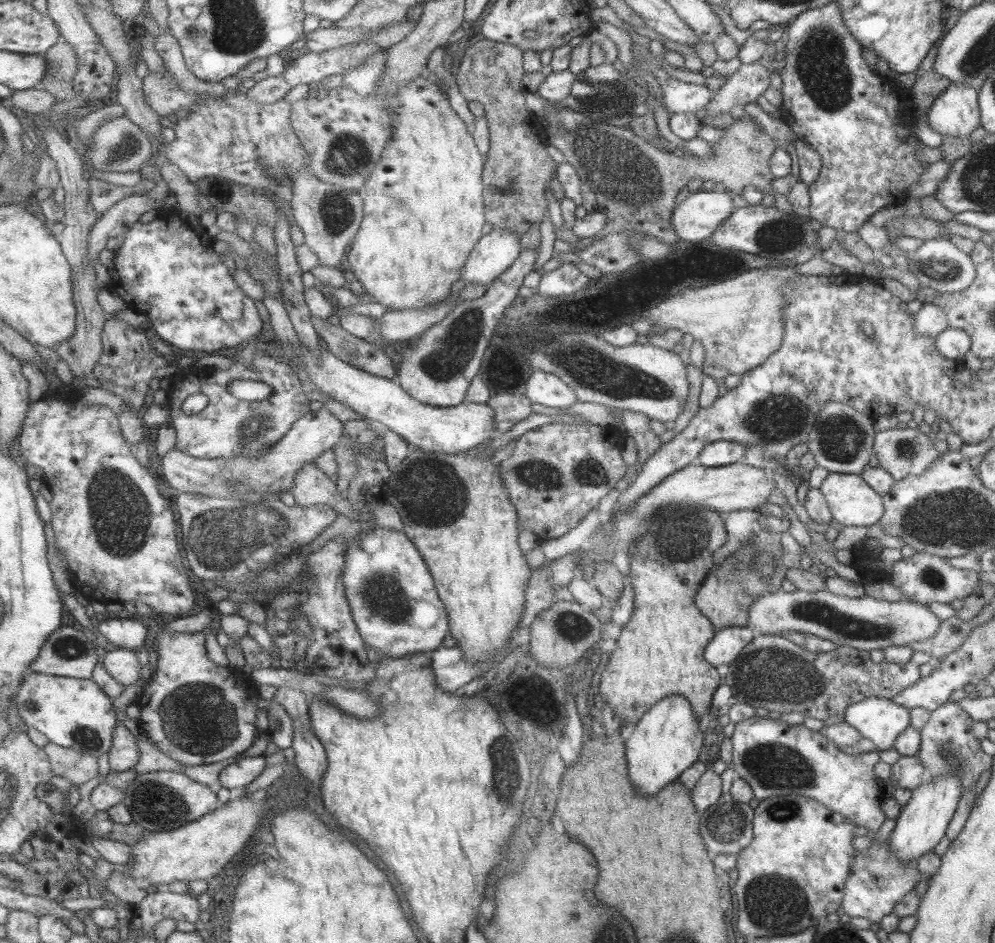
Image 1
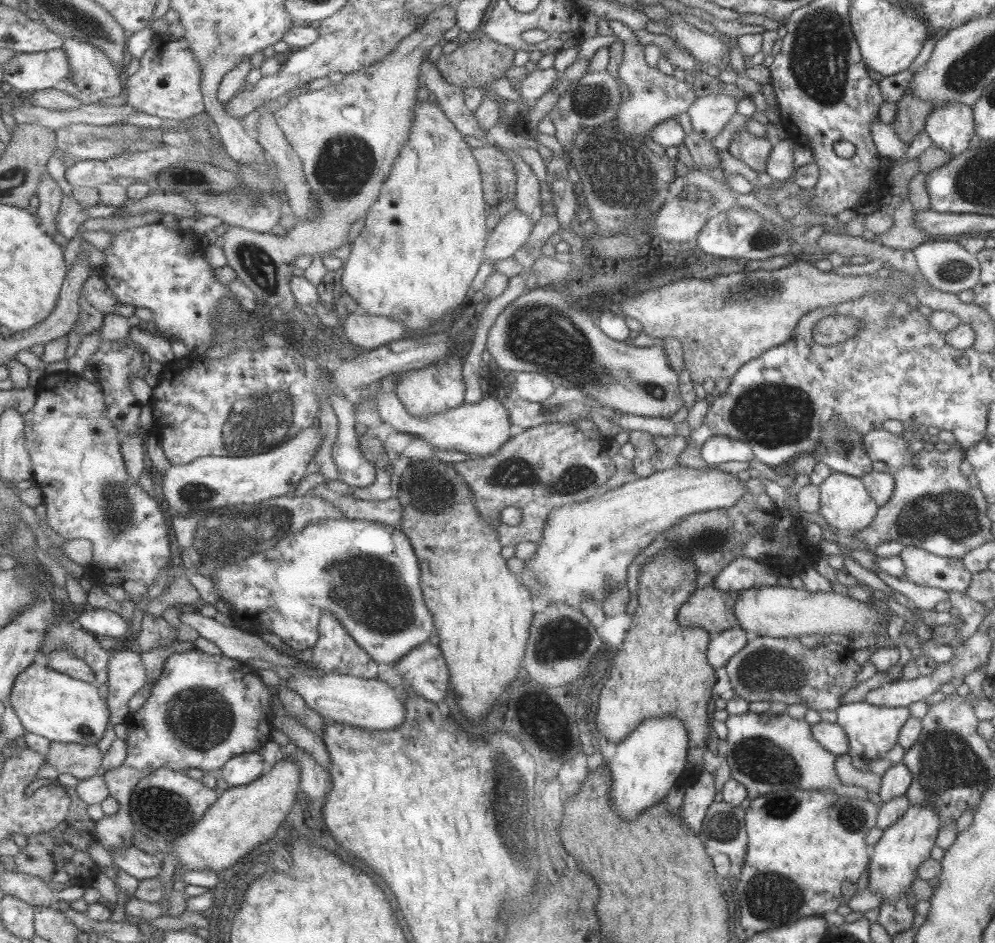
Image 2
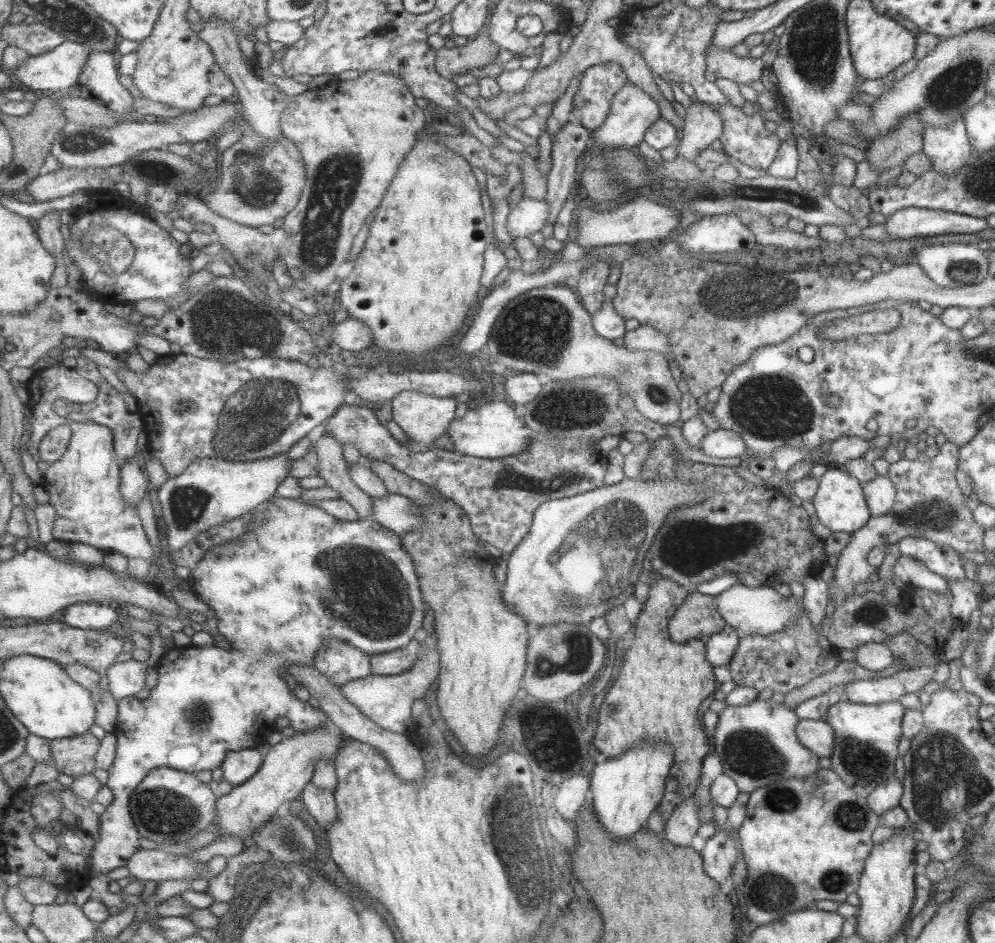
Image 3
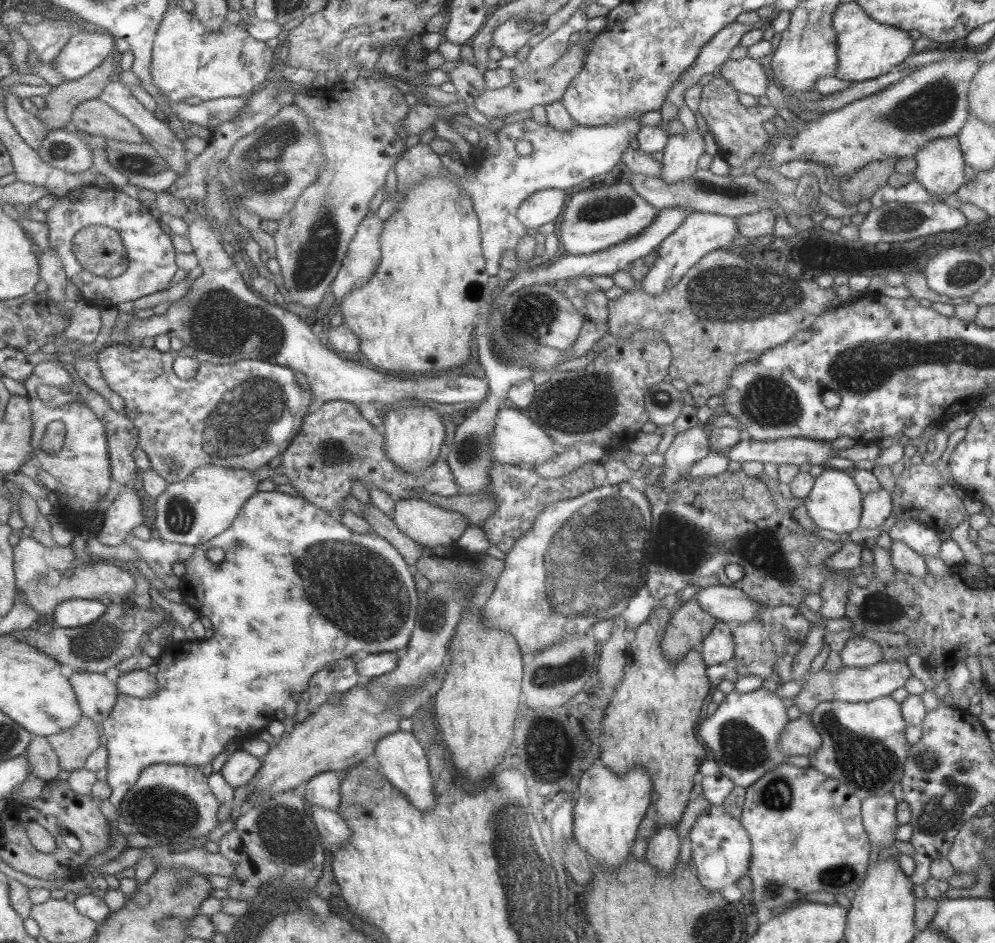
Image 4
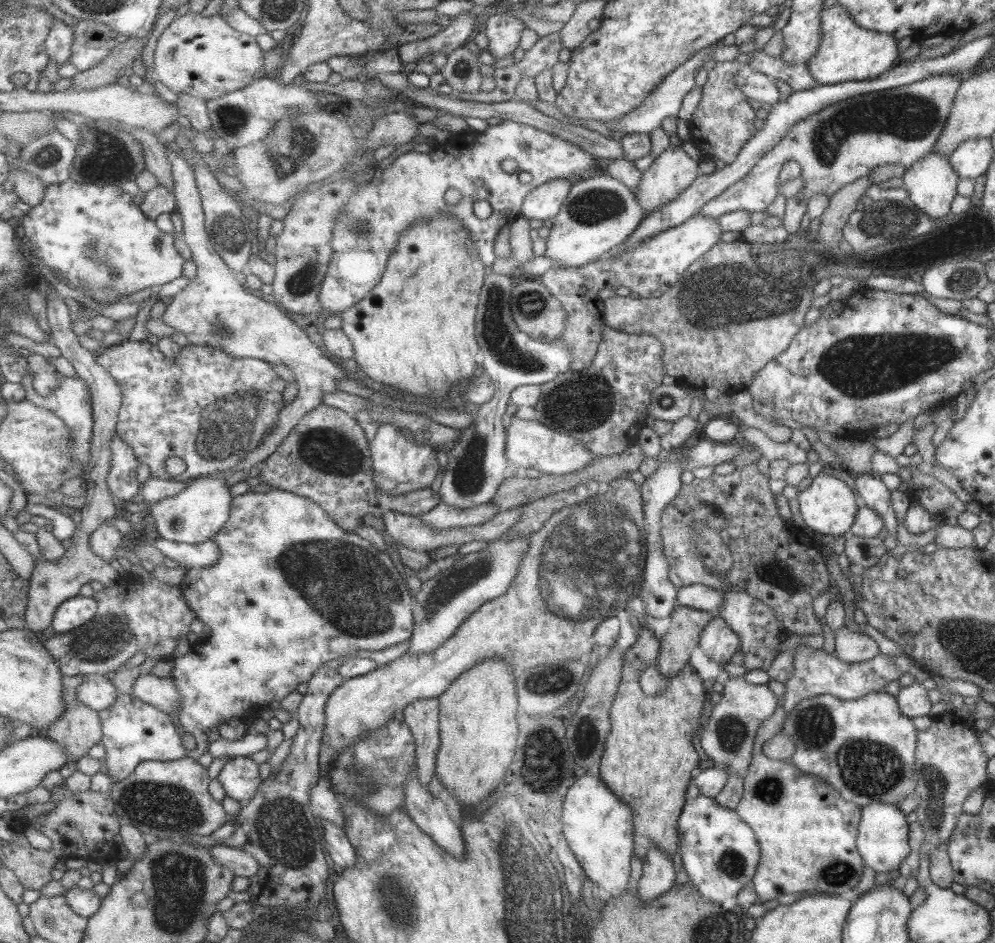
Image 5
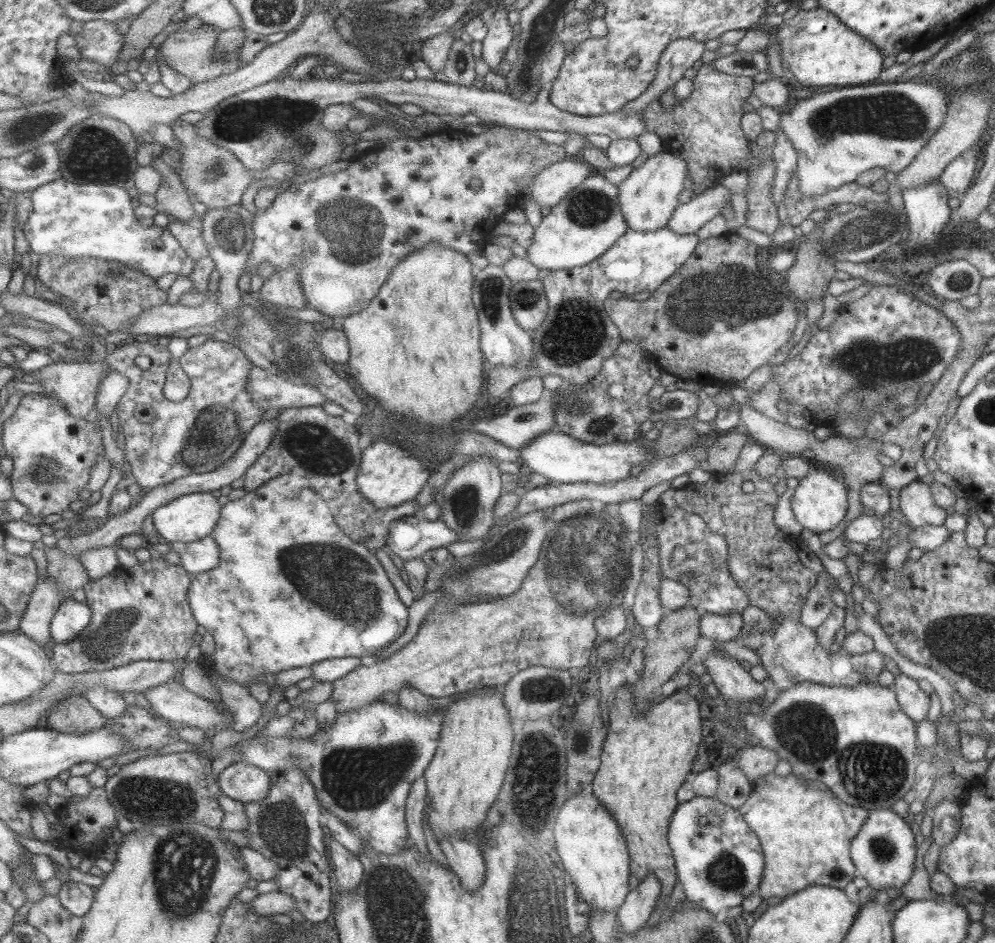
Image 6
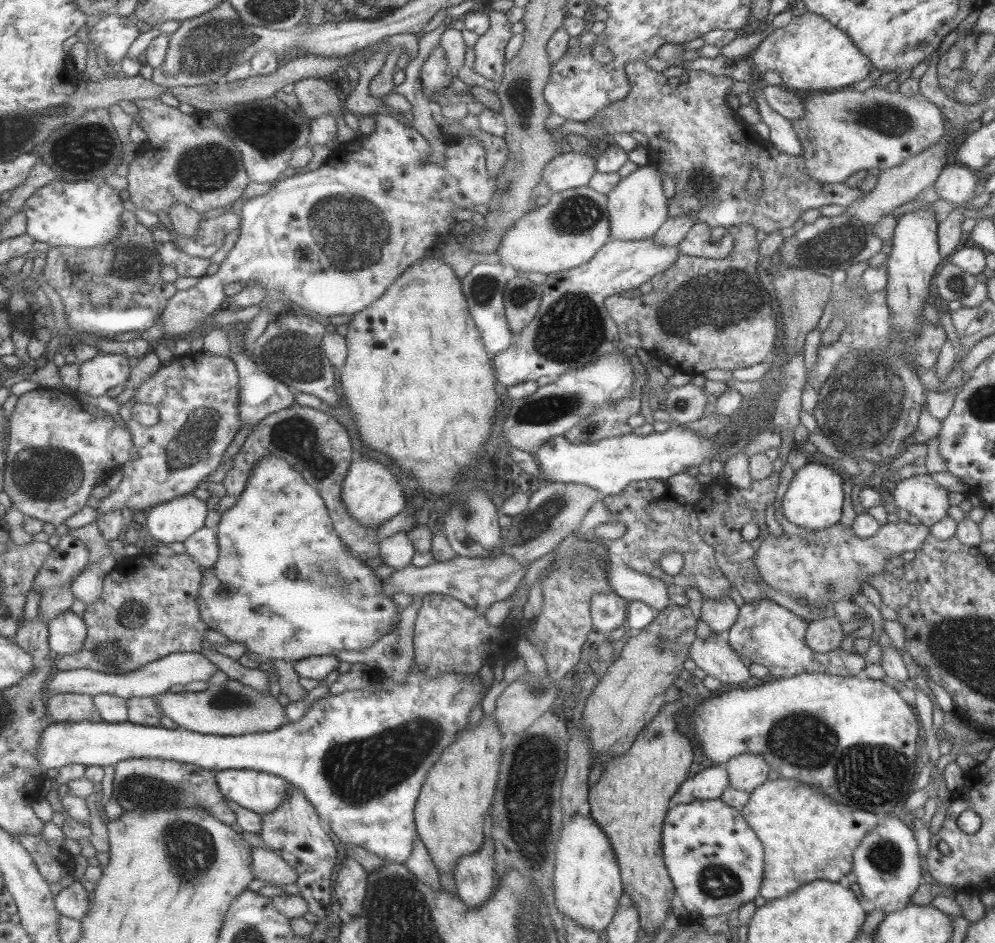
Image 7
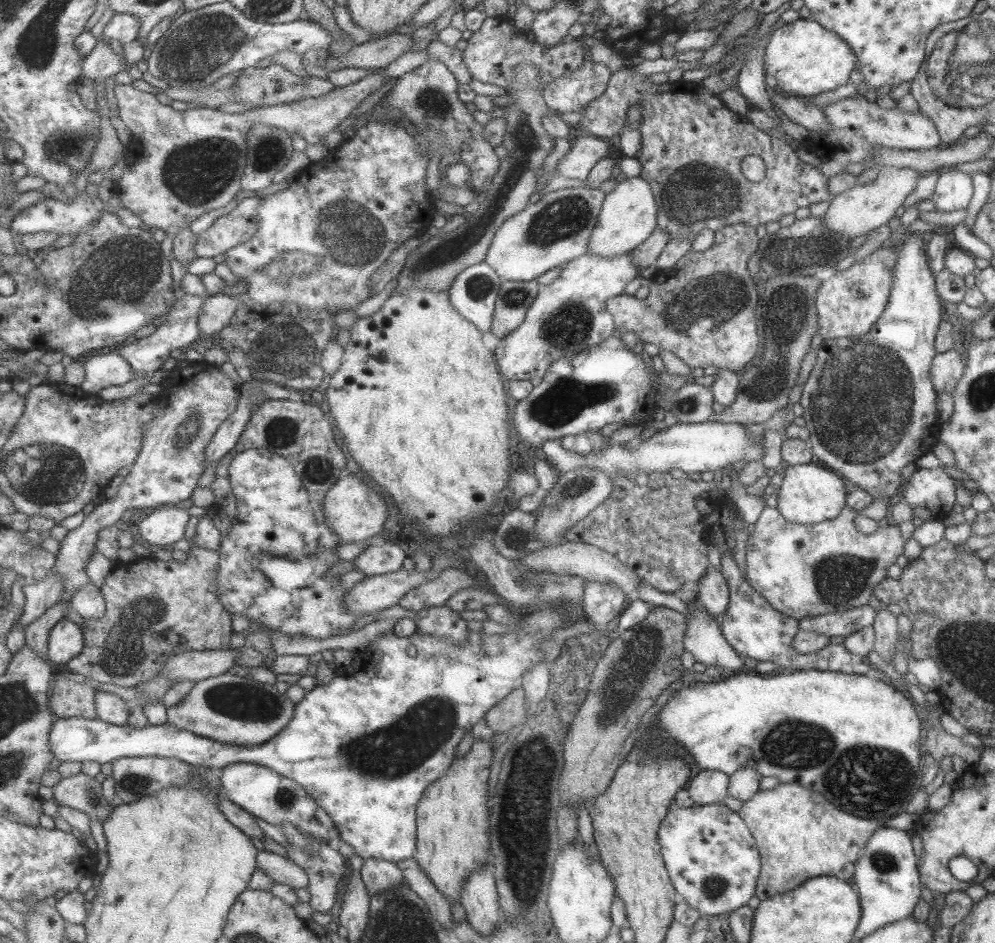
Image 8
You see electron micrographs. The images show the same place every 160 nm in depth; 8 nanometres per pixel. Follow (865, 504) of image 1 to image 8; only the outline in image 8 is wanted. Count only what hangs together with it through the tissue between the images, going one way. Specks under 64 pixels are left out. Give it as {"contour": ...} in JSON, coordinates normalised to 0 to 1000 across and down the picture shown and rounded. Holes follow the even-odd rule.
{"contour":[[[826,491],[790,493],[785,514],[781,519],[781,539],[785,547],[796,555],[817,556],[839,549],[849,537],[847,509]]]}

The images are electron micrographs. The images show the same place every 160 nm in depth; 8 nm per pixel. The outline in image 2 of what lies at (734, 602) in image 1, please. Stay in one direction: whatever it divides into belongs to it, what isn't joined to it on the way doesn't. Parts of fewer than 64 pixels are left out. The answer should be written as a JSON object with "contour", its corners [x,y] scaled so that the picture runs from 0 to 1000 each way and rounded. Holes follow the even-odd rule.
{"contour":[[[716,618],[699,624],[682,644],[680,660],[686,666],[701,664],[715,673],[738,665],[740,655],[737,642],[743,629],[725,628]]]}

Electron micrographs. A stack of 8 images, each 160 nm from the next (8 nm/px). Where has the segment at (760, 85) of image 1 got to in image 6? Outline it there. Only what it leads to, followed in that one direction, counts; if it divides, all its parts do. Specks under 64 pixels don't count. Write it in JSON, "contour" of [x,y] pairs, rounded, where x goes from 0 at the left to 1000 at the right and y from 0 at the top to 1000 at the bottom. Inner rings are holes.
{"contour":[[[666,159],[652,164],[642,178],[634,180],[630,189],[619,197],[619,214],[630,243],[656,246],[668,241],[682,216],[680,206],[684,204],[688,187],[688,171]]]}

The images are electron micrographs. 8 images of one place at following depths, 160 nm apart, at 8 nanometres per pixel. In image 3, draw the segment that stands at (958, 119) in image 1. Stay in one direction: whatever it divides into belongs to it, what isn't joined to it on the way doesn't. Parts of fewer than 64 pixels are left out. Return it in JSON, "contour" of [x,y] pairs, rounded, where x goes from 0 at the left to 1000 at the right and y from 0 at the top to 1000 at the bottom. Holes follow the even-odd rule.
{"contour":[[[967,126],[952,136],[930,135],[927,160],[936,170],[937,180],[946,187],[962,183],[979,164]]]}

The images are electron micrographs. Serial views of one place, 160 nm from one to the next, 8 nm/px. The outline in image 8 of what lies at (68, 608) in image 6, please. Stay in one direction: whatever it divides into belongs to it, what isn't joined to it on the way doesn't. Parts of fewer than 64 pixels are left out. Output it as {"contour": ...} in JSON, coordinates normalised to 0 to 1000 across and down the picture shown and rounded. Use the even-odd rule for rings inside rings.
{"contour":[[[66,655],[60,657],[52,668],[49,690],[50,700],[57,704],[67,704],[84,692],[86,674],[84,668]]]}

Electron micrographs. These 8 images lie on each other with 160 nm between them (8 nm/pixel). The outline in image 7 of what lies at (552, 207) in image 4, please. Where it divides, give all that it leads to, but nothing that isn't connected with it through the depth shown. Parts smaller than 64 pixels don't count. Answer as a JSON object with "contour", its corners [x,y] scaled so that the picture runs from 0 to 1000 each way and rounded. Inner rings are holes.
{"contour":[[[568,157],[550,174],[542,193],[547,193],[554,205],[588,197],[599,182],[597,169],[598,161],[585,162]]]}

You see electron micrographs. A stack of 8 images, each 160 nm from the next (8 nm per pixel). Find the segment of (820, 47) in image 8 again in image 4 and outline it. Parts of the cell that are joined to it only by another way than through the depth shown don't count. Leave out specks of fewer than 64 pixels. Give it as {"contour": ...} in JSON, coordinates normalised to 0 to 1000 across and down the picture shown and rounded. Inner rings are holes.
{"contour":[[[859,1],[839,7],[835,31],[841,36],[841,68],[837,82],[843,85],[865,87],[880,83],[901,72],[918,55],[918,43],[911,33],[874,21]]]}

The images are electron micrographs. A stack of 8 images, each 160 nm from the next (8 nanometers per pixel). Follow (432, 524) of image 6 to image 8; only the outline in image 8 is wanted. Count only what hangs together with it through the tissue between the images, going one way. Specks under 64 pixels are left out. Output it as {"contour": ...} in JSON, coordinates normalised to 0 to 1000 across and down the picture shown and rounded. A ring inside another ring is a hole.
{"contour":[[[391,574],[371,578],[357,594],[356,601],[369,612],[399,607],[405,602],[409,587]]]}

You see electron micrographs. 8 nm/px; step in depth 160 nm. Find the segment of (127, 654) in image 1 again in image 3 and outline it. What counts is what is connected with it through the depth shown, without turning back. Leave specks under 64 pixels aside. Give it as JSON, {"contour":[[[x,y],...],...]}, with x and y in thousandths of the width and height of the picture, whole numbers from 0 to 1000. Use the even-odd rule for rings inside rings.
{"contour":[[[137,698],[116,703],[108,710],[110,734],[119,744],[125,740],[146,737],[150,706]]]}

